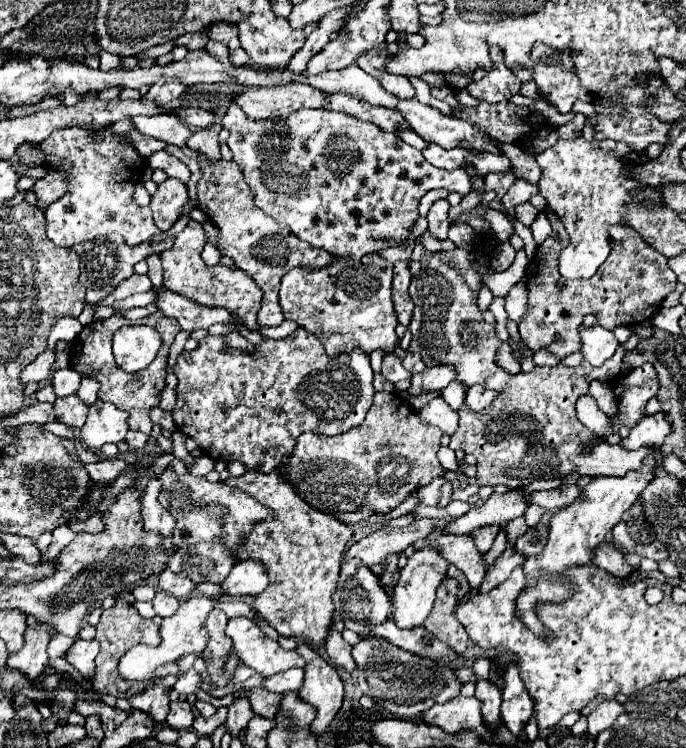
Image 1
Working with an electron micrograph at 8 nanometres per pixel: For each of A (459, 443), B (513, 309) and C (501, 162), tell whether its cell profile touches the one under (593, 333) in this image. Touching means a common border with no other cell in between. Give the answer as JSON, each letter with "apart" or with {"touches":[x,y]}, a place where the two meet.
{"A":{"touches":[605,360]},"B":"apart","C":"apart"}

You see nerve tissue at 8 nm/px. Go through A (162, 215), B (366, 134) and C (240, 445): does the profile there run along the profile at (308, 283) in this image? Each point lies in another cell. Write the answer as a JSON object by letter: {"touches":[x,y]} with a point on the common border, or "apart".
{"A":"apart","B":{"touches":[357,258]},"C":{"touches":[325,348]}}

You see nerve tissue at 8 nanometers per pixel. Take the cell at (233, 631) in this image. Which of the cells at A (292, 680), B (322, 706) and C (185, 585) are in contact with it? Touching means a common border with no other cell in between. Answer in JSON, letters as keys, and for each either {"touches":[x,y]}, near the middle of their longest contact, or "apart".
{"A":{"touches":[284,670]},"B":{"touches":[301,657]},"C":"apart"}

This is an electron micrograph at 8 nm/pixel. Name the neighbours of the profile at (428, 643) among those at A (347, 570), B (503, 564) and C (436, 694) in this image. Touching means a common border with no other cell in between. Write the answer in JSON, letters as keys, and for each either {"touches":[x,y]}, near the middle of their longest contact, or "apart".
{"A":{"touches":[378,623]},"B":"apart","C":{"touches":[410,651]}}

